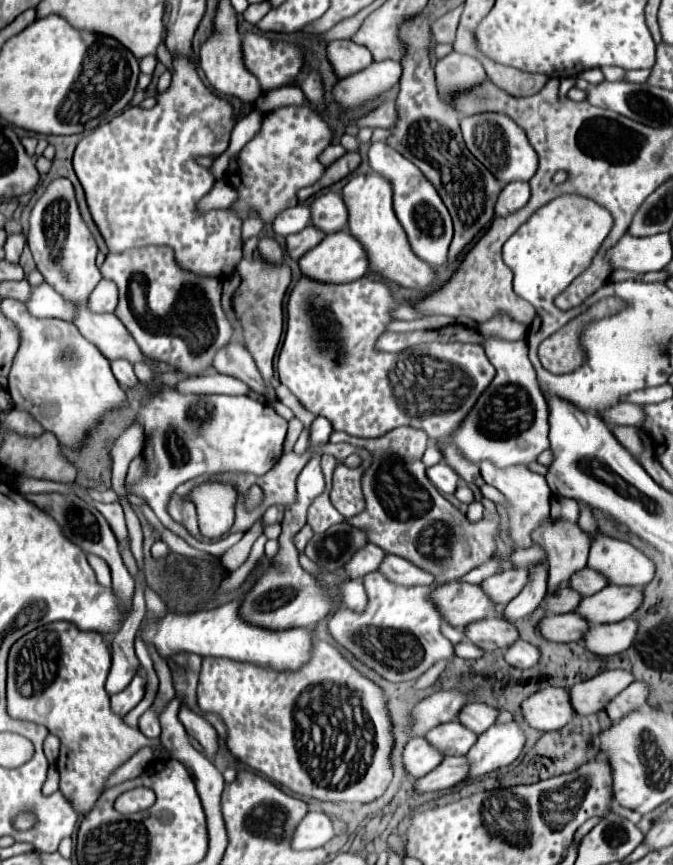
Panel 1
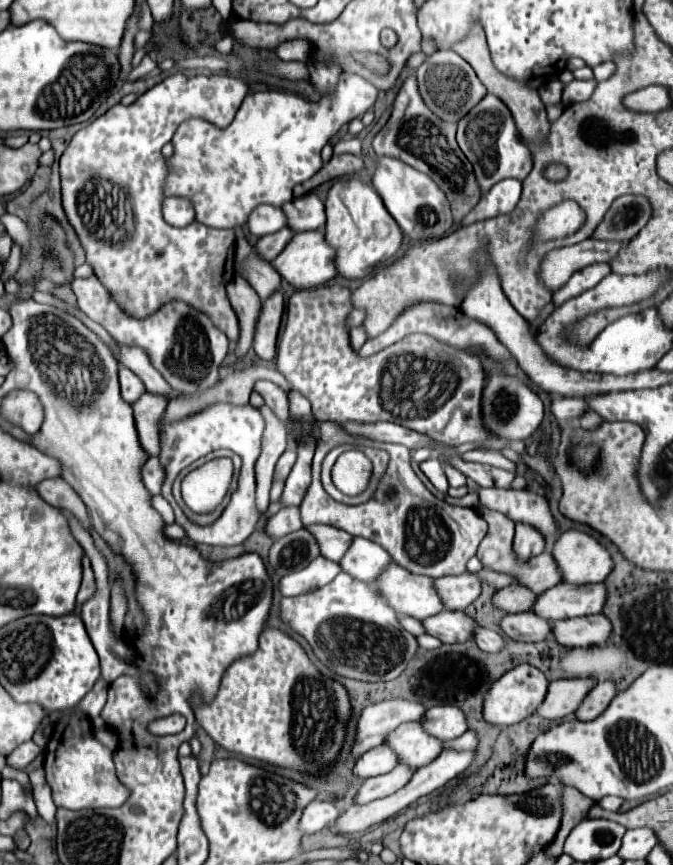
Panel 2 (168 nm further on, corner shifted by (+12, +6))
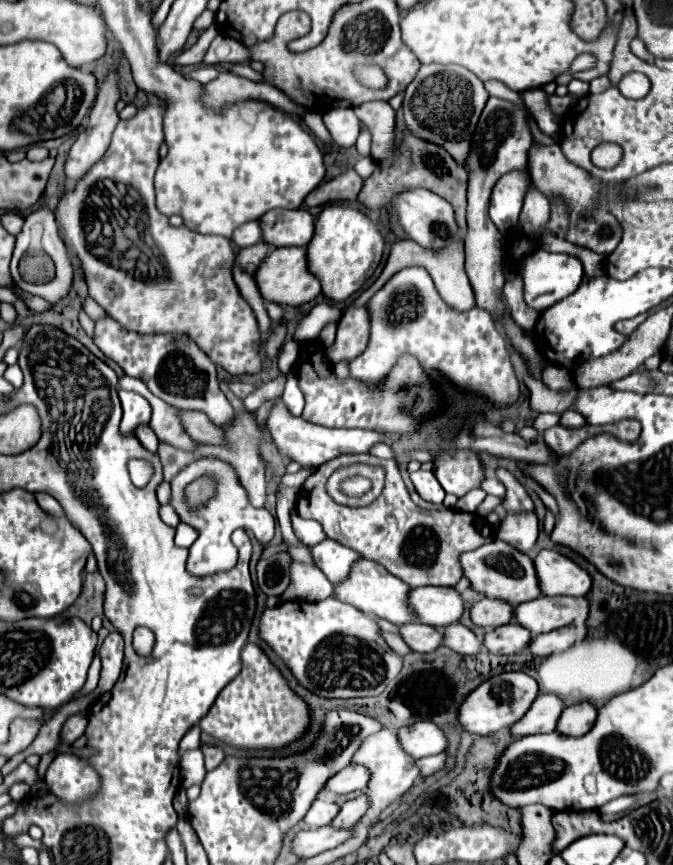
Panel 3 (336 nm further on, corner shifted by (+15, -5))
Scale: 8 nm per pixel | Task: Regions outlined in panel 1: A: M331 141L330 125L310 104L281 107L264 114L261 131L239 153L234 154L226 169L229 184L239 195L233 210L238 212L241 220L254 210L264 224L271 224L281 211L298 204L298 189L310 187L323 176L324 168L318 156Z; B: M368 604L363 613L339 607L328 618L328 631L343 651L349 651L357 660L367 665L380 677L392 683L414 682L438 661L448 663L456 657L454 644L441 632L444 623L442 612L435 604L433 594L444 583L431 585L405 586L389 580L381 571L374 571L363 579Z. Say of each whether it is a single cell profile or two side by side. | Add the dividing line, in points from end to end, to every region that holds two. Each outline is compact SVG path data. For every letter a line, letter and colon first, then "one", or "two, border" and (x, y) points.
A: one
B: one

